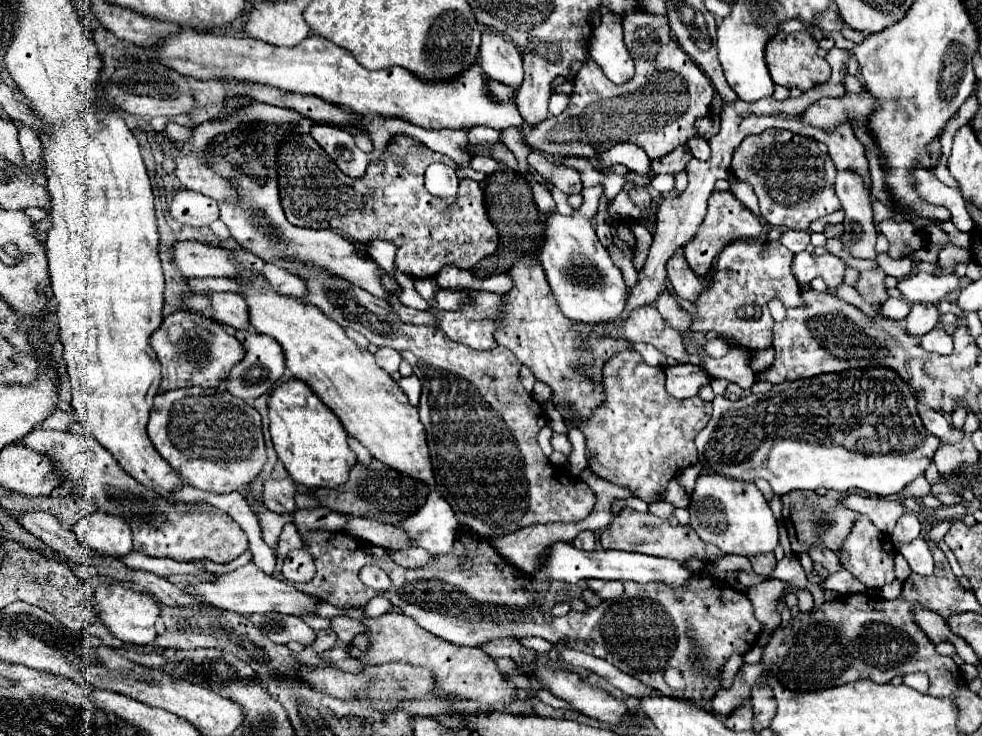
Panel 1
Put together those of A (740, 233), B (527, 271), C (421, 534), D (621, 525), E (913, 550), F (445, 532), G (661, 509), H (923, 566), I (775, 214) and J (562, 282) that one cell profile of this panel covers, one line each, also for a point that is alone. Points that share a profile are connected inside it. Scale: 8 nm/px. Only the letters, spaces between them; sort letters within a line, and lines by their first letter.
A
B
C F
D
E H
G
I
J

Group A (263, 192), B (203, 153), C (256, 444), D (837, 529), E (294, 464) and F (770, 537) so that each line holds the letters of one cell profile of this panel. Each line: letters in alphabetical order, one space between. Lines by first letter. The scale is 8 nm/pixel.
A B
C
D
E
F

